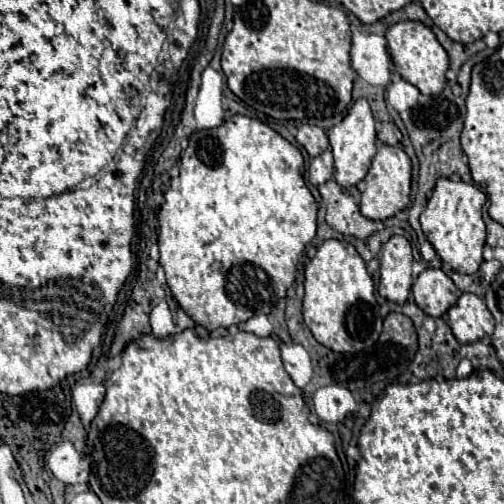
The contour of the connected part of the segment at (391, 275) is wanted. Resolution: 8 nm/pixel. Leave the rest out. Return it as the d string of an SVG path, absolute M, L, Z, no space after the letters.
M391 236L387 244L383 244L379 252L381 262L381 278L379 278L379 294L395 304L405 304L409 298L409 290L413 284L413 256L411 246L403 236Z

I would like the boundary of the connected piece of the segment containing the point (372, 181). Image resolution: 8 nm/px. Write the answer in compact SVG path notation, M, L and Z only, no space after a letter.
M381 144L373 158L373 164L365 176L365 192L361 194L361 214L369 220L387 220L395 212L407 208L411 194L411 160L403 152L403 148L393 148Z

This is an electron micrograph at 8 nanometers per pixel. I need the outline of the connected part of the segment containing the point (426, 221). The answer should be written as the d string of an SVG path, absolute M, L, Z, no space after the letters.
M439 178L433 196L429 198L423 214L421 214L421 228L427 240L437 250L439 258L453 266L459 274L473 274L479 270L483 262L483 246L485 246L485 224L481 218L481 210L487 196L473 184L465 184L463 180L449 180Z

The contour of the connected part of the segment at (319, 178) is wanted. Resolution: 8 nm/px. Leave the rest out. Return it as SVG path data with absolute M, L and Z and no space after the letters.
M325 150L323 154L319 154L317 158L311 160L309 180L313 186L319 186L319 184L331 180L331 176L333 176L333 154L331 154L331 150Z

